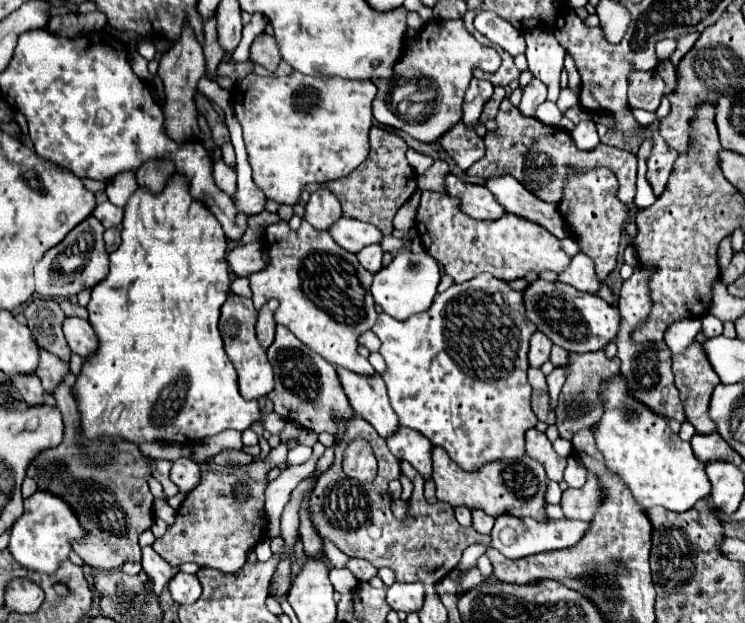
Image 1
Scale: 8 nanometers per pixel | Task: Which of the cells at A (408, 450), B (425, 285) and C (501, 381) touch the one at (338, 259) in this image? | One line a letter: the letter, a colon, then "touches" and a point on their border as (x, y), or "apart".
A: apart
B: touches (370, 290)
C: touches (374, 322)

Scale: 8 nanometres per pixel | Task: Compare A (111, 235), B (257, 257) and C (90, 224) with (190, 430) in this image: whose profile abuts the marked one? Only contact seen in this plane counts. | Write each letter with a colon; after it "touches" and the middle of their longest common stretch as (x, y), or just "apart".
A: touches (121, 239)
B: touches (229, 266)
C: touches (107, 273)

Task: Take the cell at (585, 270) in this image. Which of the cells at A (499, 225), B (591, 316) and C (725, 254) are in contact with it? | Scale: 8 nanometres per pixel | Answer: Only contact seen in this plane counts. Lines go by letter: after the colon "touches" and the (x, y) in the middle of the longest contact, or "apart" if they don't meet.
A: touches (565, 266)
B: touches (576, 288)
C: apart

